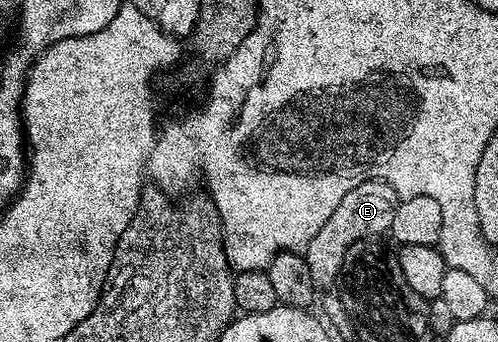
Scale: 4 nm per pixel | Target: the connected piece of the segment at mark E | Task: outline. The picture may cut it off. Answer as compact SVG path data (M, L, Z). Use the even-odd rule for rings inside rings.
M366 180L361 186L353 186L353 190L341 198L337 210L329 214L329 222L313 234L313 242L309 242L305 249L309 274L313 274L316 286L334 285L338 281L345 254L353 242L386 237L393 226L395 208L399 203L399 195L383 180Z

